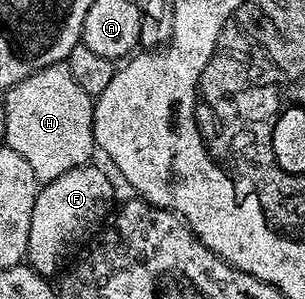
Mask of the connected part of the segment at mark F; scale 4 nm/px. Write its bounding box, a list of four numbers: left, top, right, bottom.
[27,163,113,279]

